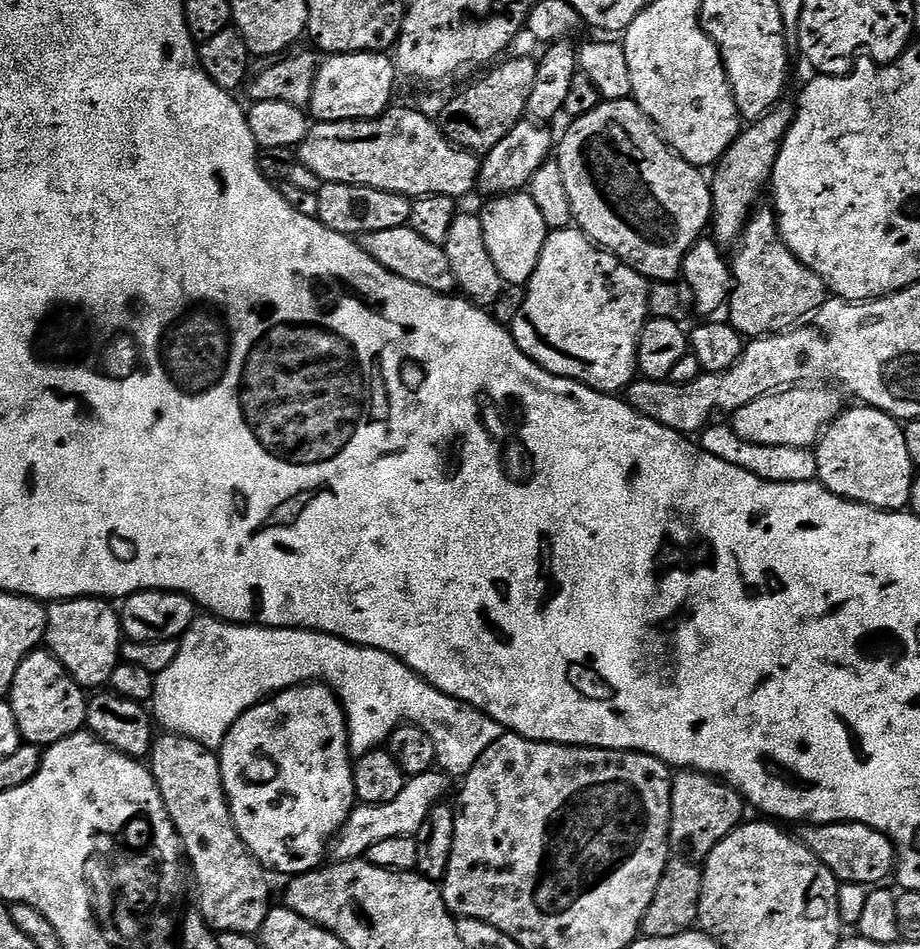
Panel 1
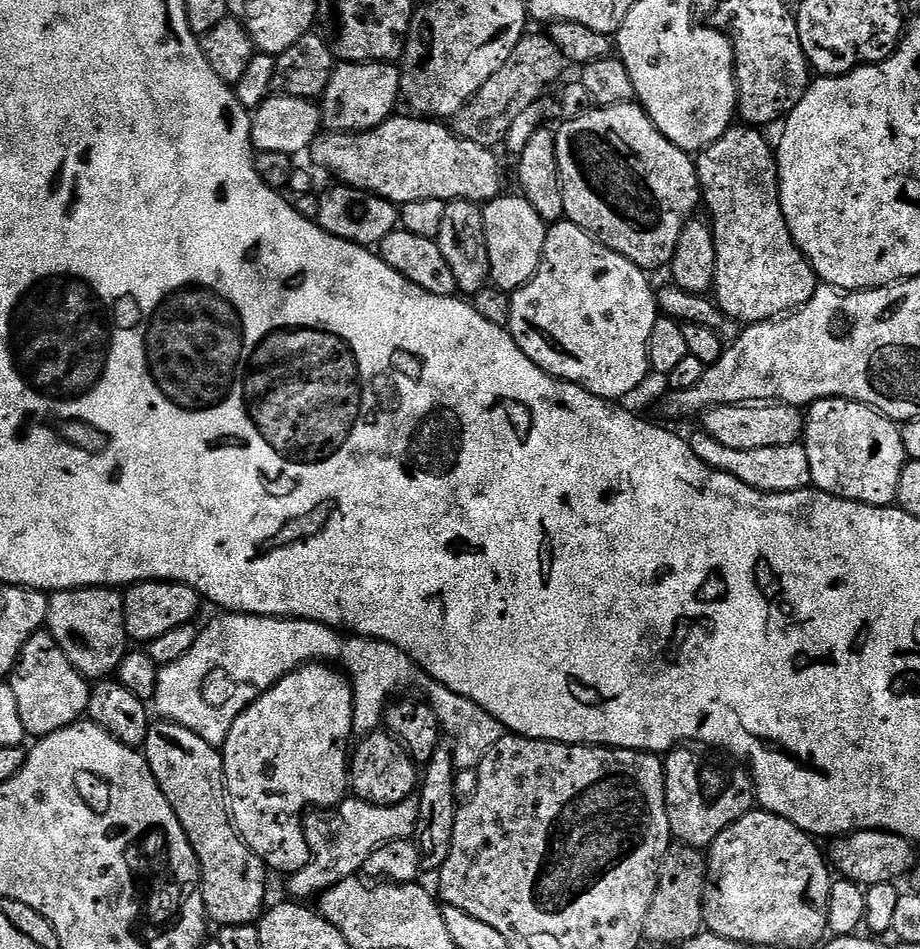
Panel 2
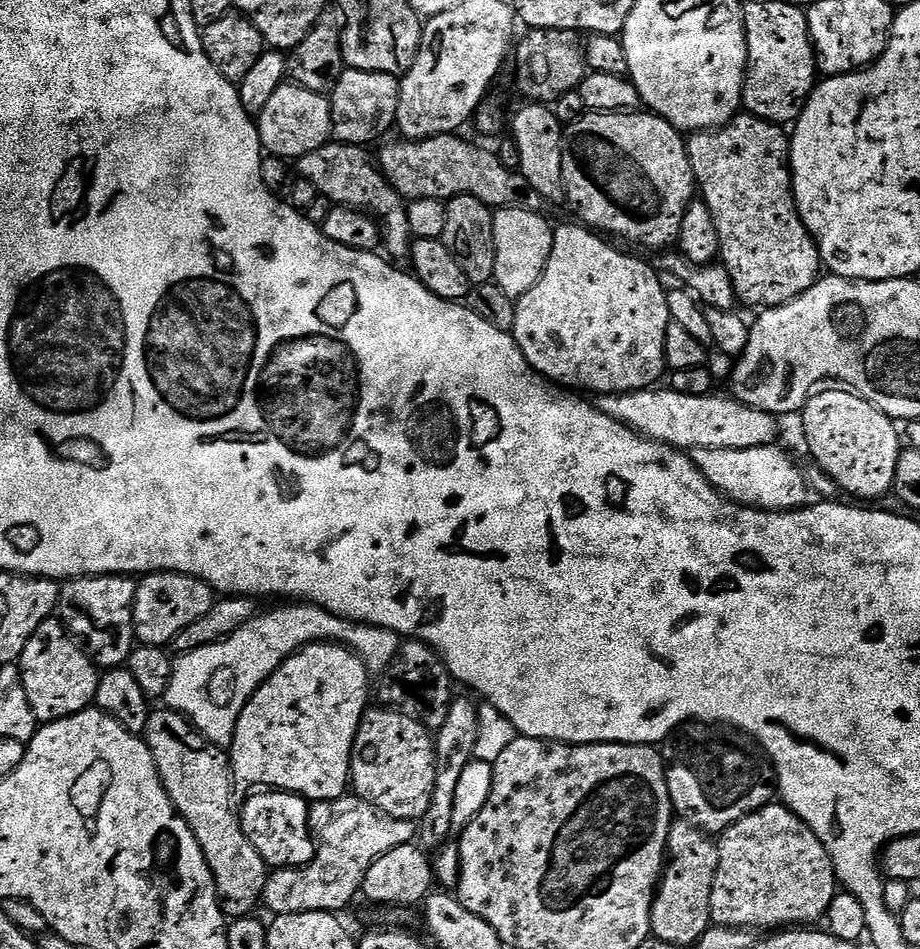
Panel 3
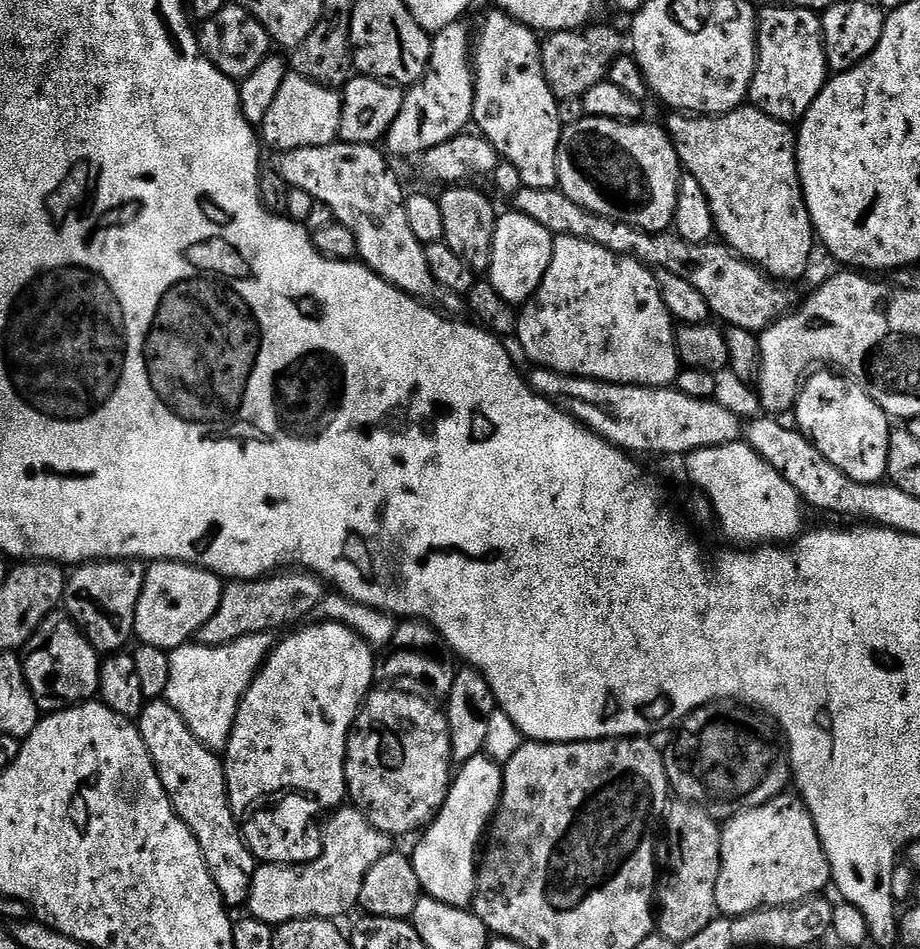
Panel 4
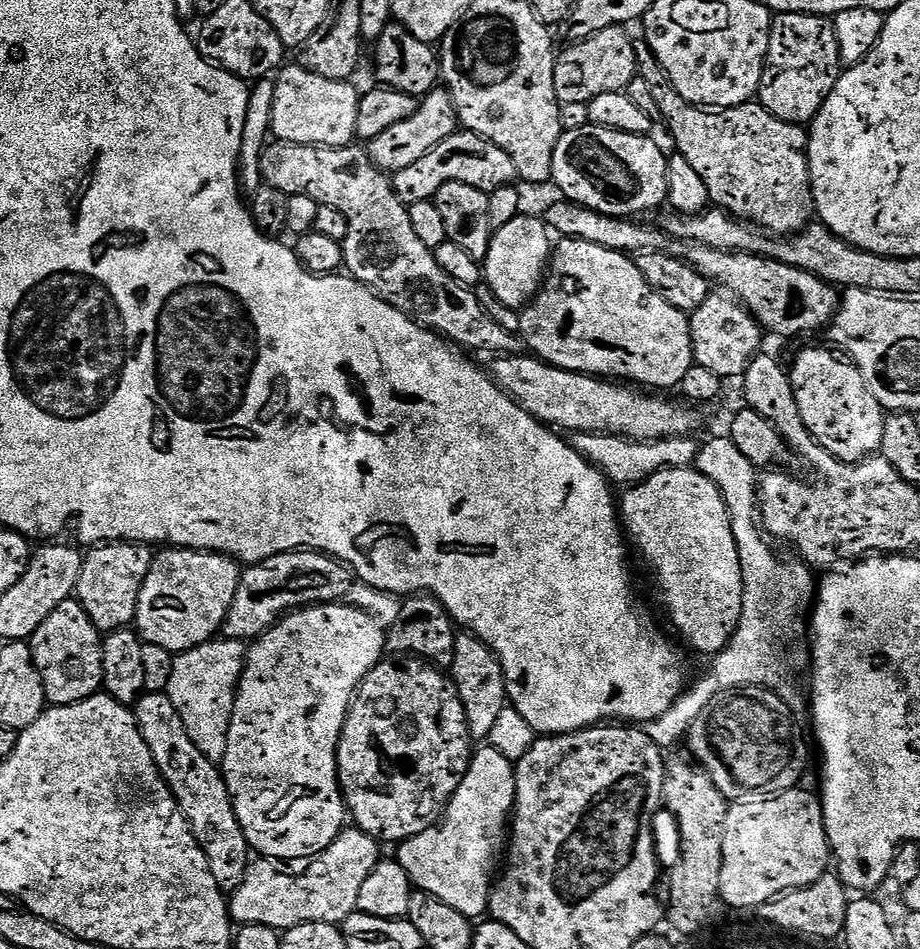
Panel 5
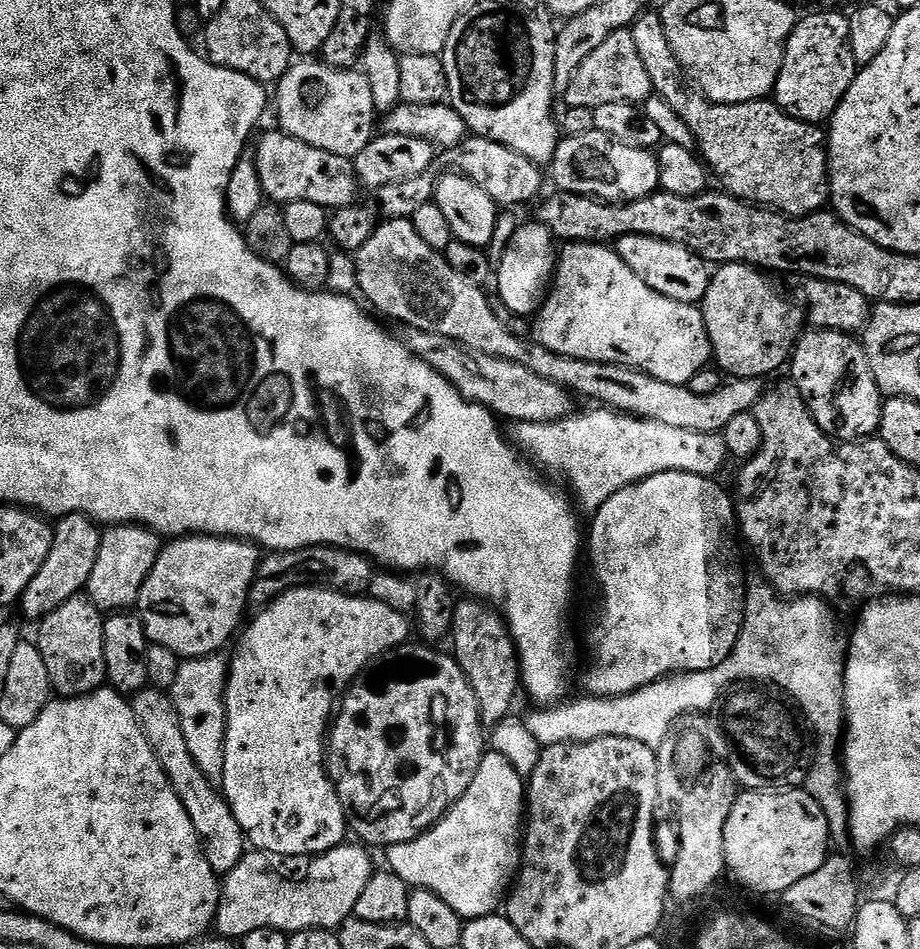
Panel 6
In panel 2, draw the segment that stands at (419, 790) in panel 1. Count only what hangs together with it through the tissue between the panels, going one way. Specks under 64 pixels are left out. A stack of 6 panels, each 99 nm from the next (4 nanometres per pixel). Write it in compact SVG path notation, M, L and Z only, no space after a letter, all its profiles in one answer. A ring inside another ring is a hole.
M348 798L339 805L340 829L336 836L328 829L327 815L312 814L307 817L306 831L308 846L312 849L312 859L300 872L287 877L289 897L300 902L319 897L321 892L335 888L337 884L357 874L363 873L366 858L382 846L395 840L412 840L421 827L420 806L409 798L397 804L367 804L359 798ZM312 816L312 817L311 817Z

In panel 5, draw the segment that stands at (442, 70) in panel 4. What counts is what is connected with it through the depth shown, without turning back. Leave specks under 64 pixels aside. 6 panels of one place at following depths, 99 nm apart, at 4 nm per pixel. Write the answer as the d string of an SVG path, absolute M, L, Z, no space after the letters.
M433 90L417 103L416 113L406 122L398 122L398 126L390 126L390 130L382 130L378 138L367 141L368 156L372 163L383 172L389 174L418 162L425 154L430 154L446 138L450 138L458 130L458 117L455 102L448 90Z

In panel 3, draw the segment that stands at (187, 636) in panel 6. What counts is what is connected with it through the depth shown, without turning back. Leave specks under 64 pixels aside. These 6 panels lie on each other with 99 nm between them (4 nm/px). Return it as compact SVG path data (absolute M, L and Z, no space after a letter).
M154 572L137 583L132 603L132 631L141 644L171 645L172 639L190 622L198 622L213 606L214 590L204 580L181 572Z

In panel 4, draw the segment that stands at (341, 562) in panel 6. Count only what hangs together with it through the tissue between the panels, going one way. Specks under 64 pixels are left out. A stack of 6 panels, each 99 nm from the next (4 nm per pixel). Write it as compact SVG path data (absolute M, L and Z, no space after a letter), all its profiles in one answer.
M281 570L273 575L263 576L260 580L233 580L225 583L218 610L214 610L214 618L210 618L210 622L206 622L206 626L196 632L195 643L213 648L250 634L275 633L276 628L280 627L291 629L307 621L325 595L324 581L315 572L307 570Z

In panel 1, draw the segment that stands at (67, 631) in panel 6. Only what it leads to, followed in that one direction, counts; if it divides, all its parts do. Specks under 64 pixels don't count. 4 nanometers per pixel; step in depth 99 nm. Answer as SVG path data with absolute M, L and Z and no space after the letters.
M47 650L31 652L22 666L18 666L7 699L18 718L18 730L24 741L41 746L56 744L62 738L81 731L88 718L88 701L85 689L74 682L66 666L62 666L56 655Z

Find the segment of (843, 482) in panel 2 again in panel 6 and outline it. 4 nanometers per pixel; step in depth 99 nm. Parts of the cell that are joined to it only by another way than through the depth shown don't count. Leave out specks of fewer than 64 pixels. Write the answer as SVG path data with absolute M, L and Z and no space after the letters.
M829 330L805 331L794 345L791 368L791 383L800 391L814 422L818 422L827 436L851 442L871 437L879 429L882 393L870 370L864 345L855 335Z

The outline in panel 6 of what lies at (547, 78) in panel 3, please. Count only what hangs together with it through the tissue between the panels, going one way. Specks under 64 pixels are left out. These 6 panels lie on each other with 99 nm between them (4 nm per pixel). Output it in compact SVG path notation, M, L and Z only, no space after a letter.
M619 28L606 42L602 42L584 62L582 62L569 82L567 88L563 89L564 104L569 108L574 106L586 106L587 108L597 108L606 102L630 102L631 104L643 105L646 97L653 95L650 74L646 74L646 66L642 66L642 57L634 46L634 38L628 28Z

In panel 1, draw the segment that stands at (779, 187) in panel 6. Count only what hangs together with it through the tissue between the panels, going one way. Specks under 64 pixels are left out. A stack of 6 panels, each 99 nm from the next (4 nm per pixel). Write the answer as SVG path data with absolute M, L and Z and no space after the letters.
M761 207L753 211L744 234L735 249L736 257L731 257L732 295L726 305L727 323L731 324L741 336L755 338L758 336L774 336L787 332L807 318L815 317L816 311L830 298L830 289L824 279L814 270L810 270L793 252L788 249L786 242L780 236L780 225L776 223L776 213L771 207Z

